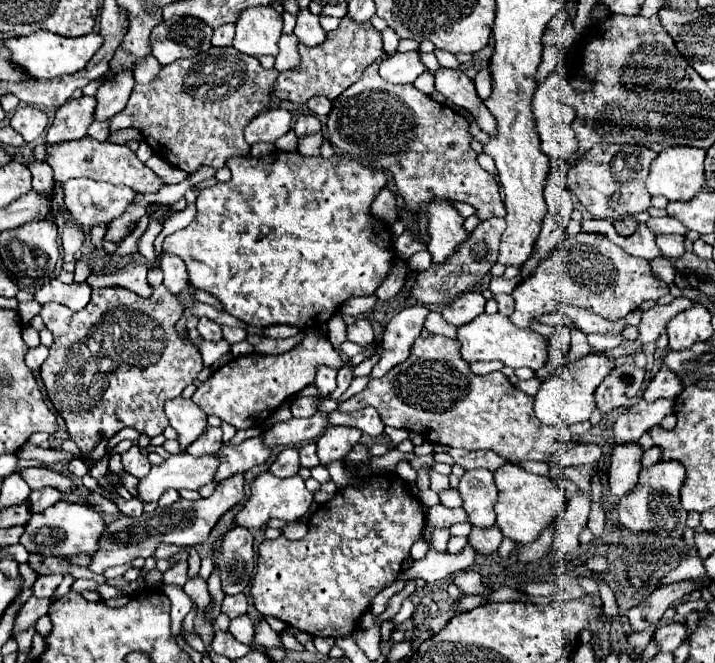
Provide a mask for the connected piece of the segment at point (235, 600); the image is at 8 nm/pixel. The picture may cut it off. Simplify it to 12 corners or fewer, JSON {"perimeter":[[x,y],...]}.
{"perimeter":[[245,594],[225,596],[221,610],[229,616],[247,612]]}

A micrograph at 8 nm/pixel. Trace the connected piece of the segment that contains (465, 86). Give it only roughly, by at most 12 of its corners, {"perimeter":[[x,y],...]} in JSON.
{"perimeter":[[439,68],[437,92],[475,114],[481,130],[495,134],[495,118],[483,106],[463,70]]}

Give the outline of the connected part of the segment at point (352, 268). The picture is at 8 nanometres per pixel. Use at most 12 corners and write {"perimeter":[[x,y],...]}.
{"perimeter":[[227,160],[165,238],[249,326],[317,330],[395,260],[381,170]]}

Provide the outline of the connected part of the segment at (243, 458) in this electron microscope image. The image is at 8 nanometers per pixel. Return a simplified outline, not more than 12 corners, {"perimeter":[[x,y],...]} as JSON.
{"perimeter":[[263,436],[245,440],[237,448],[223,446],[223,460],[215,480],[241,474],[263,464],[273,448]]}

